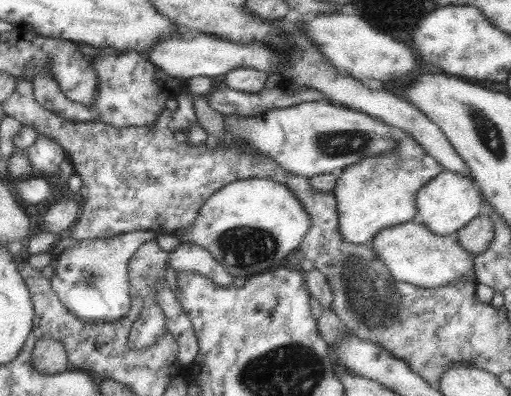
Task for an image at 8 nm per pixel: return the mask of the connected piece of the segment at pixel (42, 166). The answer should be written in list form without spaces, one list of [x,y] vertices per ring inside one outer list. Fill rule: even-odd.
[[[38,135],[35,144],[27,149],[27,153],[32,169],[50,178],[58,176],[59,165],[67,156],[60,144],[43,135]]]

